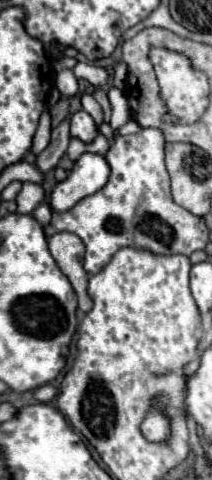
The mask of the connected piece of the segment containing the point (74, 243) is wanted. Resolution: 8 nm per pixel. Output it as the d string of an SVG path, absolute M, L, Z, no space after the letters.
M60 231L48 239L48 245L50 245L52 257L56 259L58 267L68 277L68 281L72 283L72 287L78 295L78 309L88 313L92 307L92 299L88 295L88 273L82 267L84 243L80 241L78 235Z

